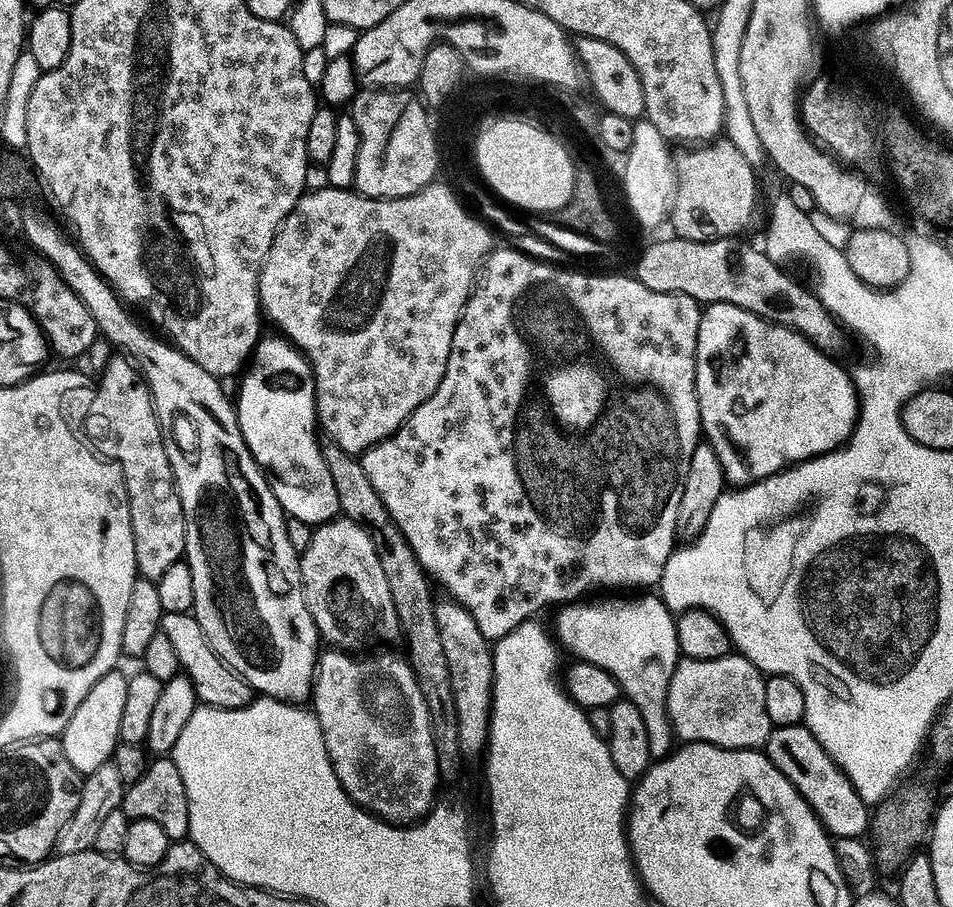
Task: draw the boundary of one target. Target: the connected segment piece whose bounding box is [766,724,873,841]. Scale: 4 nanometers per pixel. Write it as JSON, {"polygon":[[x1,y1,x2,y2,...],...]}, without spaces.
{"polygon":[[804,724,773,728,766,755,786,778,806,798,806,802,816,811,816,817,837,841,860,840,869,835,873,813,870,805,860,796,860,792,850,782,848,775,837,766,834,758,814,738,814,734]]}

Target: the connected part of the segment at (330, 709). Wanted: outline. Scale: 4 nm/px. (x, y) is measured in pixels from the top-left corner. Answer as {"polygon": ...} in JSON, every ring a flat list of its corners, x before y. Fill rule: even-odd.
{"polygon":[[328,650,321,655,318,671,316,673,316,687,314,689,314,715,320,722,320,729,326,738,326,750,334,770,338,774,338,782,344,787,344,792,350,799,364,809,371,812,379,820,385,820,388,824,397,826,411,826,420,823,433,808,437,807,436,791,442,788,440,771,438,770,438,750,436,739,432,729,430,710,426,706,426,698,418,686,418,678,414,674,411,663,407,659,396,656,380,656,377,660,355,660,355,655,344,650]]}

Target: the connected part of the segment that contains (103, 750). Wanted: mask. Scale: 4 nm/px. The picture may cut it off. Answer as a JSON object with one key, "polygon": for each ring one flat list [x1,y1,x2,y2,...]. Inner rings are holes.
{"polygon":[[117,670,106,674,90,694,86,694,86,702,78,706,78,714,70,718,70,726,66,726,62,743,66,750,66,758,70,758,70,766,81,774,89,774,101,770,113,759,116,747,121,747,120,731,122,730,122,713,126,711,126,690,129,677]]}

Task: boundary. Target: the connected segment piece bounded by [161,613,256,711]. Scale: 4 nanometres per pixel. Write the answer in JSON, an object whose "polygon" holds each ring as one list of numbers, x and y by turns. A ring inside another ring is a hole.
{"polygon":[[165,613,162,619,164,633,176,648,183,673,195,686,197,699,205,706,224,711,244,709,256,698,255,689,251,688,235,671,233,671,220,655,210,646,205,631,197,622,195,615]]}

